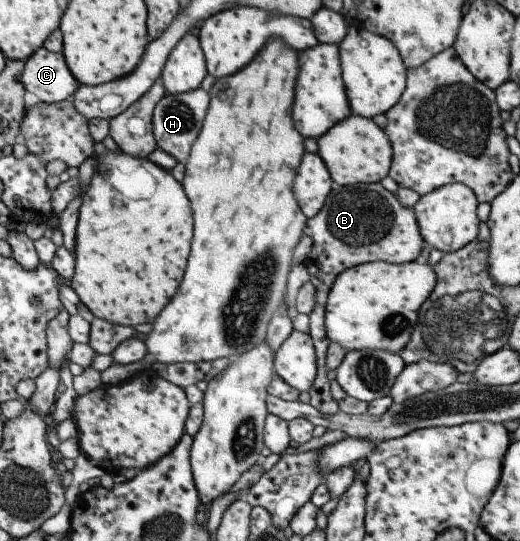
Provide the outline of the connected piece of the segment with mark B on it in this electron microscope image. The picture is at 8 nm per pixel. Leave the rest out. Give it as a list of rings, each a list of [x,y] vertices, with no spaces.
[[[332,183],[331,190],[325,202],[320,206],[320,209],[315,213],[315,216],[308,218],[305,221],[302,234],[311,237],[312,246],[309,254],[303,260],[308,270],[308,277],[311,284],[316,290],[315,304],[308,314],[308,335],[311,337],[314,353],[316,356],[316,375],[311,388],[308,390],[309,404],[316,408],[322,415],[334,415],[339,412],[338,402],[335,401],[329,393],[329,381],[325,377],[328,371],[326,367],[326,350],[328,347],[328,338],[326,337],[324,327],[324,306],[326,296],[329,289],[335,280],[335,277],[348,268],[360,265],[361,263],[370,263],[371,261],[385,261],[400,265],[406,262],[415,261],[419,256],[421,249],[425,247],[423,239],[419,234],[419,229],[416,223],[415,213],[412,208],[401,206],[398,203],[394,193],[385,190],[380,183],[367,183],[349,186],[341,186]]]

